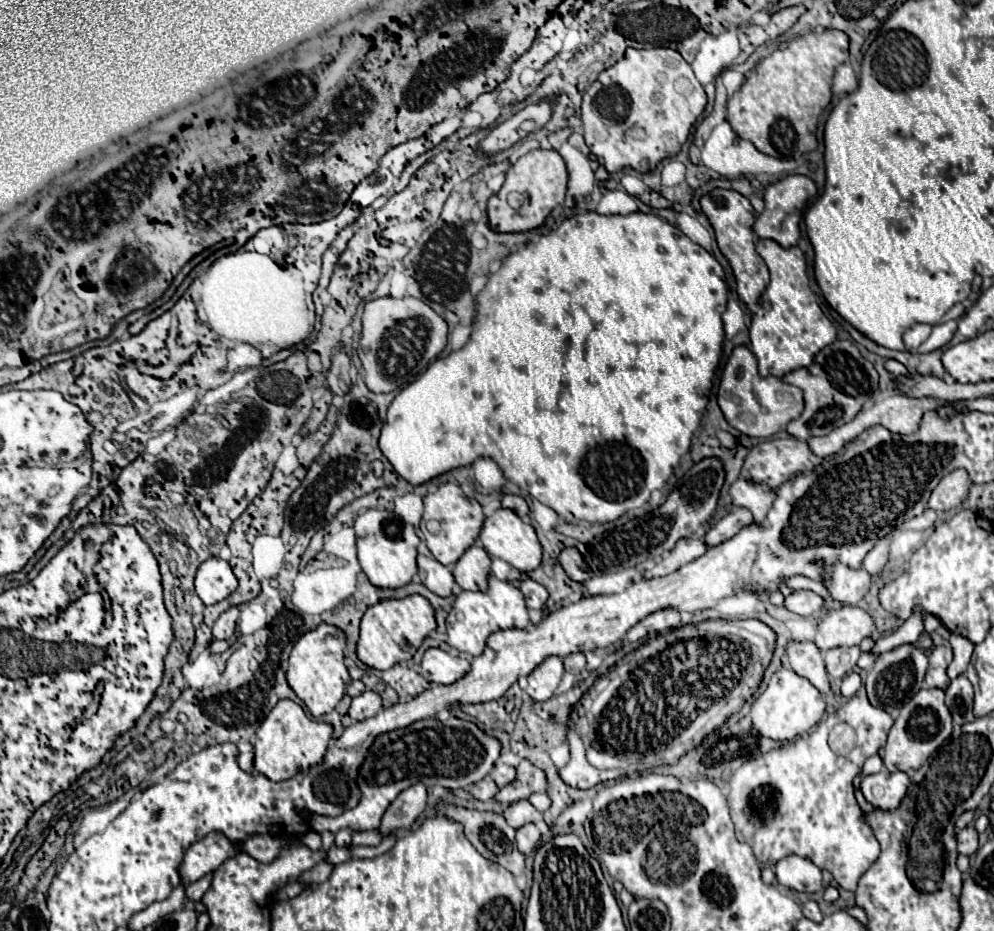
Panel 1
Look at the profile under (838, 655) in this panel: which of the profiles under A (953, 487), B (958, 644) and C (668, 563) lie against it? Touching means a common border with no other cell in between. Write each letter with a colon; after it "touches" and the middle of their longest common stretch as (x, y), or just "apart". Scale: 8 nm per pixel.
A: apart
B: apart
C: apart

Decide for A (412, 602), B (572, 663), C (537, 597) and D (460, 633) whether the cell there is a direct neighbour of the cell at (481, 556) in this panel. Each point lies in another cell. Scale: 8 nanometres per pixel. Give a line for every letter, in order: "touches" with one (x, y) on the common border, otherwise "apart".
A: apart
B: apart
C: apart
D: touches (479, 590)

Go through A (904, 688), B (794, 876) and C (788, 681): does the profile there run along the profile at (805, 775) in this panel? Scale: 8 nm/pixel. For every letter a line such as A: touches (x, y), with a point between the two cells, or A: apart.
A: touches (882, 709)
B: touches (799, 856)
C: touches (785, 738)

